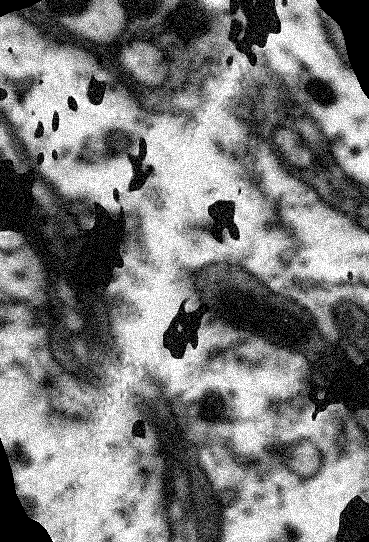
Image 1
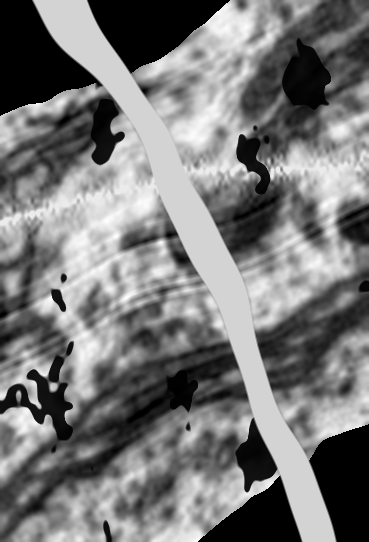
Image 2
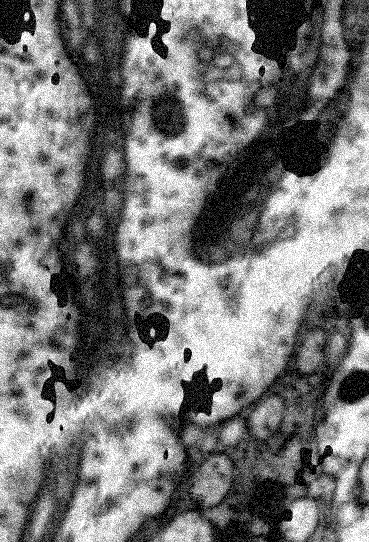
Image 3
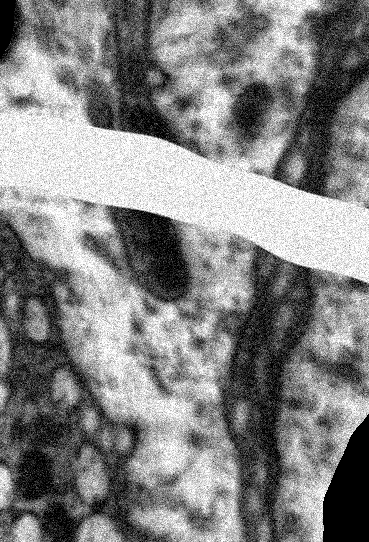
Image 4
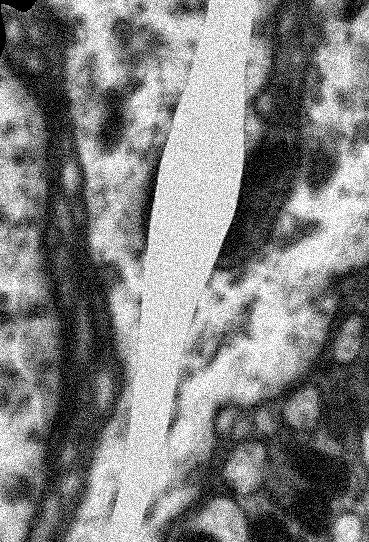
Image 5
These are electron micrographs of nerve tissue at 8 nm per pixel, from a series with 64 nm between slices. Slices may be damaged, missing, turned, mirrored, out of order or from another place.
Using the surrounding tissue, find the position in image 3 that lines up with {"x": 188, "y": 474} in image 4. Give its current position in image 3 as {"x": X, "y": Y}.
{"x": 124, "y": 464}

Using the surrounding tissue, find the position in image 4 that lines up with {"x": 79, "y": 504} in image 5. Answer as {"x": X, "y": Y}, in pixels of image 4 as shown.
{"x": 244, "y": 520}

